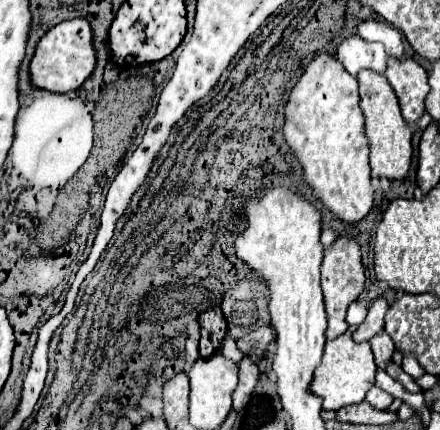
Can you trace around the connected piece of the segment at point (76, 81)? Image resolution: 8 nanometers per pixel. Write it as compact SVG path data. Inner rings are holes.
M84 17L58 23L54 29L50 29L40 39L36 55L30 63L32 83L40 89L54 93L68 93L78 89L96 69L96 49L92 45L92 37L94 37L92 25Z

